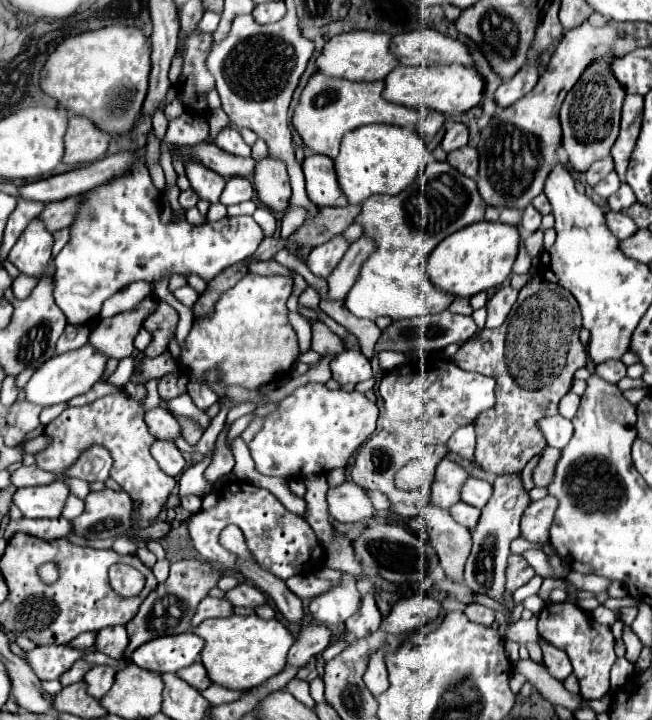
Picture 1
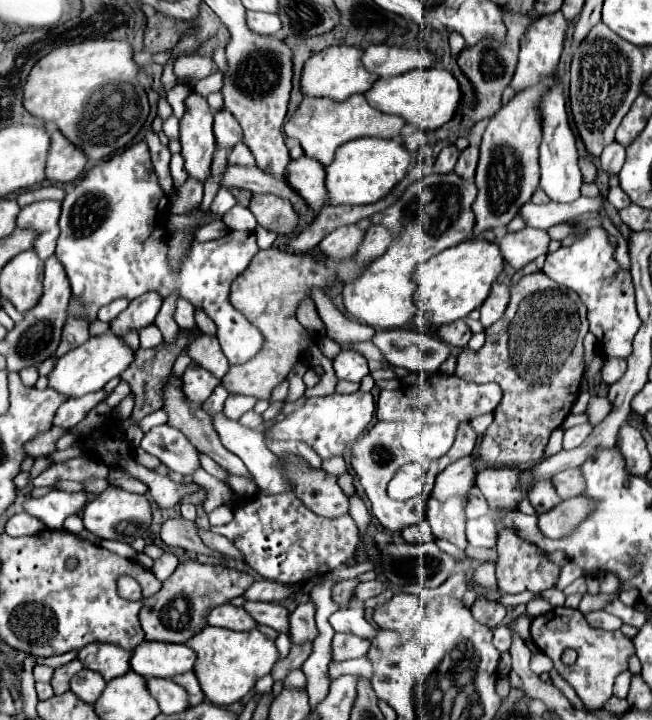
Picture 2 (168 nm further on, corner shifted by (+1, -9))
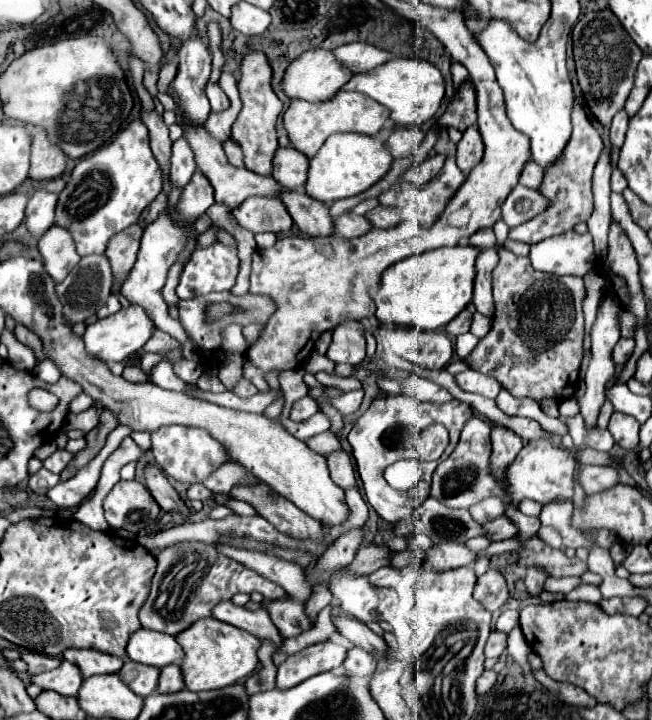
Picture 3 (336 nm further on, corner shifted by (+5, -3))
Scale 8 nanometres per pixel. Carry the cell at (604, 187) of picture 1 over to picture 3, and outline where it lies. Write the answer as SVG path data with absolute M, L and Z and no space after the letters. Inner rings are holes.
M517 184L501 206L501 218L507 226L517 226L539 214L541 208L547 208L547 198L543 198L537 190Z

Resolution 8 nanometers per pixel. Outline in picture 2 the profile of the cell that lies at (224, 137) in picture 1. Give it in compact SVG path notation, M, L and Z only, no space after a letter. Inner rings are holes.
M221 110L215 114L215 138L217 138L217 144L221 148L227 148L231 150L235 144L239 144L243 140L243 130L239 126L239 122L227 114L227 110Z

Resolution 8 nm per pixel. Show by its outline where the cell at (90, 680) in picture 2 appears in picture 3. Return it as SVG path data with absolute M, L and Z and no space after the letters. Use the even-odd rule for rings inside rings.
M63 660L57 668L31 676L31 682L43 690L53 690L63 696L75 696L83 678L79 676L79 670L75 668L75 664Z

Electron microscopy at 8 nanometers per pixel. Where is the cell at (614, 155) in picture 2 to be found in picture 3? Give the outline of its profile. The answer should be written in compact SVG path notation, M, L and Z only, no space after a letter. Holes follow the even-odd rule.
M625 110L617 112L613 122L611 122L611 128L609 128L609 144L611 146L621 146L623 140L625 140L625 132L627 132L627 122L629 122L629 116Z

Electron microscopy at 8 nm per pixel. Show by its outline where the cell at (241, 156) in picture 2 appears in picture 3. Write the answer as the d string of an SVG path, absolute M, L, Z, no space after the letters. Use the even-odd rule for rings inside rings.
M227 140L227 142L223 144L223 150L225 150L227 160L229 160L231 166L235 166L235 168L243 168L243 152L241 152L239 146L235 146L233 140Z

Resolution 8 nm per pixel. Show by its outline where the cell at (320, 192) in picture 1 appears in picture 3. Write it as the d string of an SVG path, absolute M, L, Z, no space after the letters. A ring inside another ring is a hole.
M293 146L277 148L273 158L273 178L289 190L301 190L307 182L309 158Z

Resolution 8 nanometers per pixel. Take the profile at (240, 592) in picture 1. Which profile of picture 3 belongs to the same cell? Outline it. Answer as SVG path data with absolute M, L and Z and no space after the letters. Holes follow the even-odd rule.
M281 598L281 600L271 600L271 602L263 602L263 604L255 603L253 601L247 602L245 608L255 610L255 608L269 608L271 620L277 624L279 632L285 638L291 636L299 636L305 630L313 628L313 620L307 616L305 604L291 600L291 598Z

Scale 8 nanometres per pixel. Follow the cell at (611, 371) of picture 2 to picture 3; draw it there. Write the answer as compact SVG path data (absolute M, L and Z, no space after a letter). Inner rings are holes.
M621 338L613 350L613 358L617 364L625 364L631 354L633 354L633 348L635 348L635 340L633 338Z

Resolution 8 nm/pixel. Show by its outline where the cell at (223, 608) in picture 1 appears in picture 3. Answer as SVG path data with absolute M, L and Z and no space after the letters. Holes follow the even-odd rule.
M221 602L221 604L215 606L213 616L221 622L227 622L227 624L239 628L239 630L245 630L245 632L253 634L261 642L269 640L275 646L281 646L281 642L283 642L283 636L279 634L279 630L271 622L267 608L247 610L243 606L235 606L233 602Z

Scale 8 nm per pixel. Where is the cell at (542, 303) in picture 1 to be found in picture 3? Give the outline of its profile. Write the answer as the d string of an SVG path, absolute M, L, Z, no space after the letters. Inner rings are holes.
M503 246L497 252L499 264L493 270L493 296L497 310L493 326L465 362L469 368L493 376L503 388L519 398L571 398L577 390L583 358L583 278L543 274L531 268L529 258L515 256Z

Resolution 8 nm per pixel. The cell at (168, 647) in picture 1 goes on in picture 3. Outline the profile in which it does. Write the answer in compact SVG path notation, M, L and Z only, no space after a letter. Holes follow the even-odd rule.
M139 628L129 638L127 656L133 662L163 668L167 664L181 664L183 650L173 636L147 630L147 628Z

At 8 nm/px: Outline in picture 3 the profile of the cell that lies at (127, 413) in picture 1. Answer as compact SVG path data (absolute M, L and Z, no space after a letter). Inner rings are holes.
M227 462L223 468L215 470L203 484L213 490L215 494L229 494L235 486L257 486L261 480L253 476L245 466L239 462Z

